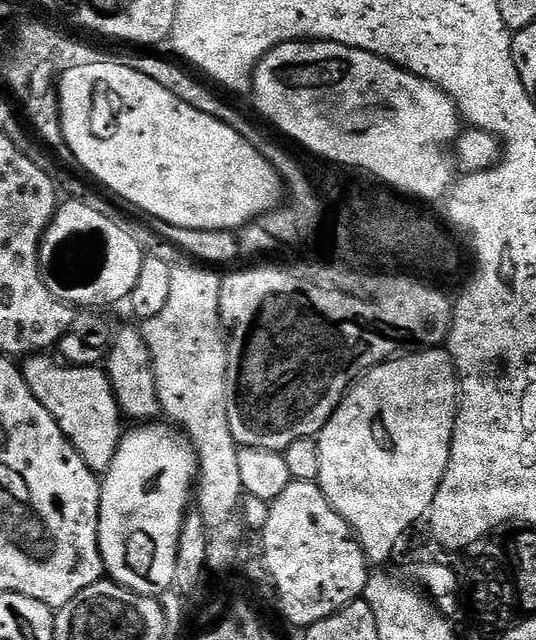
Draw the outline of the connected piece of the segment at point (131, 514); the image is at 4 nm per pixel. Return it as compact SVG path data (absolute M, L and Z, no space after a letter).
M151 421L146 425L135 425L126 432L123 440L119 443L117 453L109 465L109 469L102 476L99 492L101 493L101 505L99 506L99 552L103 558L103 570L114 582L135 591L138 595L158 596L158 591L171 591L175 586L175 566L177 565L177 545L183 532L183 522L187 520L189 508L193 503L193 492L197 487L197 476L199 473L199 460L195 458L195 449L190 442L178 430L170 426L162 427L159 421Z

